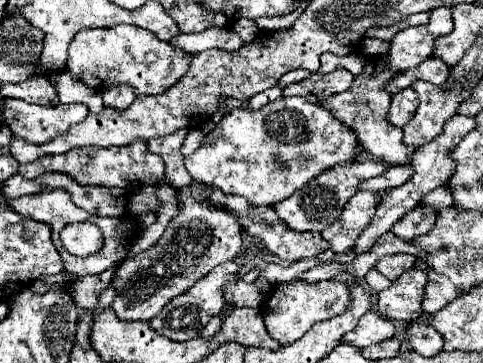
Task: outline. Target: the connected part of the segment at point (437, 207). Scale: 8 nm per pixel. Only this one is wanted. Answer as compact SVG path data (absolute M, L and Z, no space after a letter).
M441 186L441 188L431 190L423 198L423 202L421 202L421 206L431 206L435 212L441 212L443 208L449 208L451 204L453 204L453 196L451 196L451 192L449 192L447 186Z

